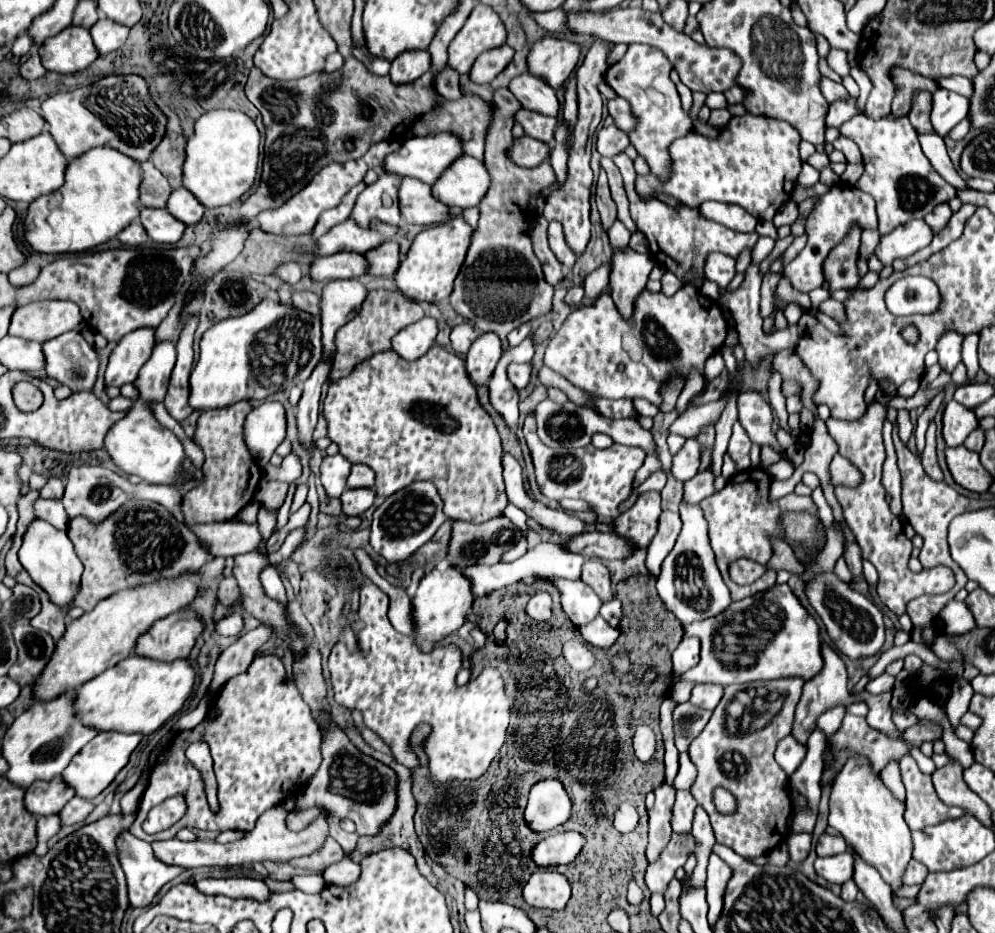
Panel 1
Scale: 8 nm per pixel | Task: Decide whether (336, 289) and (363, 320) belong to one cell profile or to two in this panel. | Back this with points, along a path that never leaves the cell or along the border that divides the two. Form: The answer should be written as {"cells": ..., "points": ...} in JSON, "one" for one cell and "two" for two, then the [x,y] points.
{"cells":"two","points":[[337,350],[335,344],[337,330],[342,325],[347,324],[358,312],[358,309],[361,309],[362,301],[365,300],[368,290]]}

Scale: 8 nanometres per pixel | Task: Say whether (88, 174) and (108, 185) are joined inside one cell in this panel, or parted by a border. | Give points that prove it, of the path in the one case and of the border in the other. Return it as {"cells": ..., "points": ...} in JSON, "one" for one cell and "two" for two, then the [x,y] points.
{"cells":"one","points":[[97,182]]}

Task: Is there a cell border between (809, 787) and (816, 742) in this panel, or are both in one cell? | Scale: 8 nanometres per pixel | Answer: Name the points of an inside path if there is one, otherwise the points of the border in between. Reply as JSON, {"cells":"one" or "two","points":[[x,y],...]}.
{"cells":"one","points":[[809,765]]}

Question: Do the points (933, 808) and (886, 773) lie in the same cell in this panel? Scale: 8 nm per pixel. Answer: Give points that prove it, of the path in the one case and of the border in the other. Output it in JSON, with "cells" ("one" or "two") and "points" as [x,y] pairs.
{"cells":"two","points":[[900,761],[902,781],[906,790],[905,802]]}

